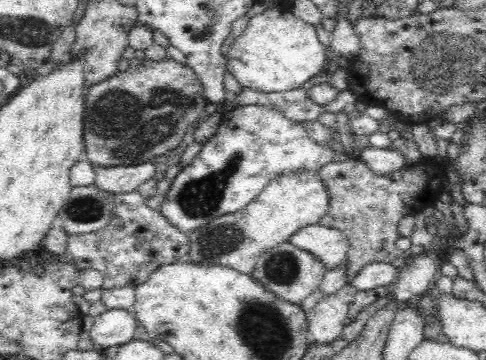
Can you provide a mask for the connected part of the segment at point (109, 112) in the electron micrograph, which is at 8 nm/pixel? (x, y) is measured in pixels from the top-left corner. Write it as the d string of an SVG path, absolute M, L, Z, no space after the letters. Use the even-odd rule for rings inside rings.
M145 57L137 66L132 65L124 72L118 70L87 90L83 118L86 156L95 166L134 166L148 162L154 156L166 155L182 142L188 128L198 123L208 104L201 80L187 64L171 57L161 60Z

